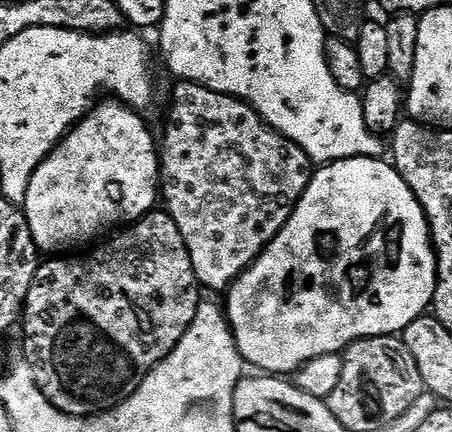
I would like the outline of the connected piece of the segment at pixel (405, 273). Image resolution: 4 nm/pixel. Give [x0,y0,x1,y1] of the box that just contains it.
[226,157,436,375]

